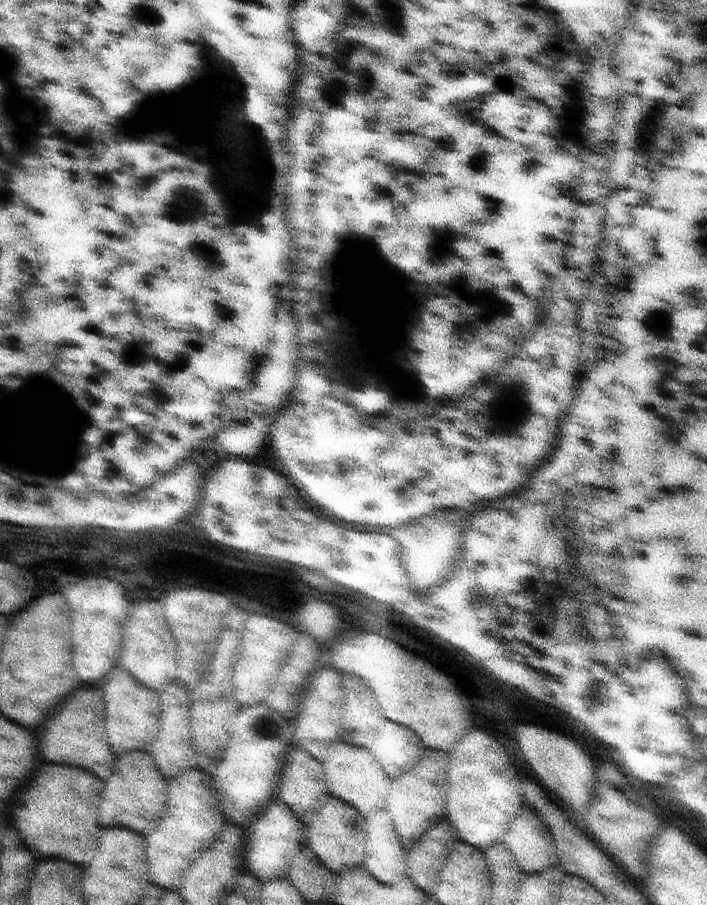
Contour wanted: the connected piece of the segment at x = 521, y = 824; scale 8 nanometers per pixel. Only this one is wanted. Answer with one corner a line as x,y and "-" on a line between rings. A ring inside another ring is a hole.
524,808
524,820
520,818
518,822
514,822
514,830
510,830
510,838
506,838
504,843
510,850
514,850
514,858
518,858
522,870
536,873
557,865
559,857
550,828
534,810
532,814
538,818
538,822
530,822
530,810
-
528,840
530,844
522,844

